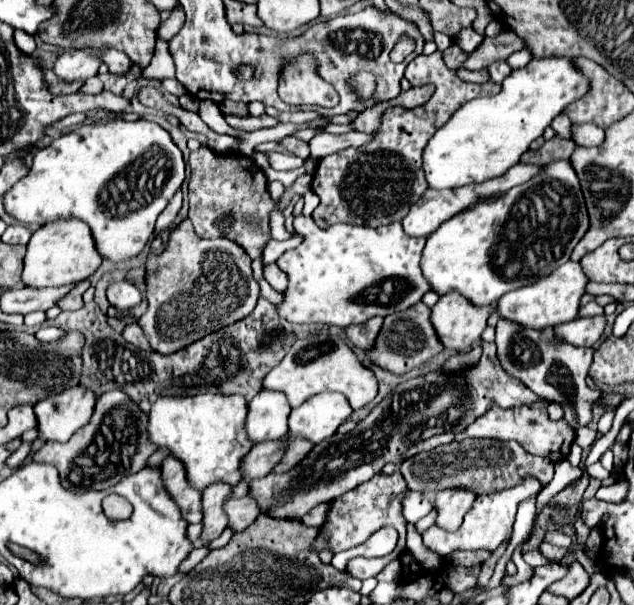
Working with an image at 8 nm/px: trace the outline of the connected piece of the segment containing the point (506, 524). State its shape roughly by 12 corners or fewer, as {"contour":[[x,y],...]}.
{"contour":[[536,477],[478,495],[460,529],[432,525],[424,547],[494,551],[510,541],[520,501],[540,491]]}

